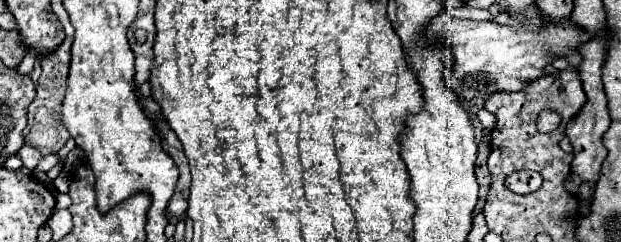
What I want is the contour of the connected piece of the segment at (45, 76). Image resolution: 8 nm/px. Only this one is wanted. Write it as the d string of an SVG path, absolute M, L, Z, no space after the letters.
M65 38L63 44L49 56L43 56L41 58L41 66L43 66L43 72L41 72L41 78L37 82L37 96L35 96L35 102L29 104L27 108L27 120L31 120L27 124L27 128L23 130L23 136L25 140L29 140L29 132L31 132L31 126L33 124L47 124L47 132L45 138L53 138L53 144L51 146L37 146L41 154L57 154L65 142L71 138L69 132L65 130L63 122L61 122L61 106L63 106L63 98L65 98L65 82L67 82L67 74L69 74L69 62L71 62L71 44L73 44L73 38Z

